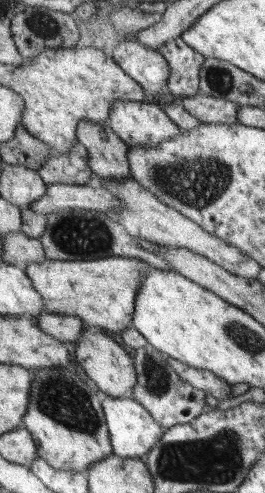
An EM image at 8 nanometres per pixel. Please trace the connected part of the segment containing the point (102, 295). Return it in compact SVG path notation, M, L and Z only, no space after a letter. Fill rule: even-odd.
M100 258L84 262L32 262L24 268L28 278L34 282L36 292L42 296L44 314L76 316L84 326L98 328L104 332L122 332L132 324L136 296L142 286L142 278L150 274L150 264L136 258Z

